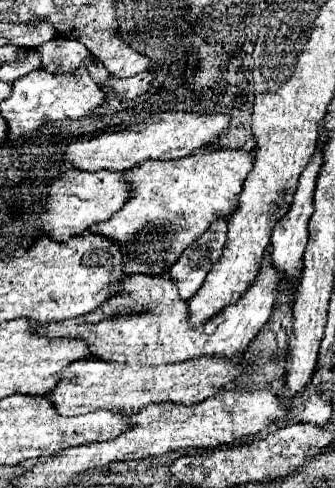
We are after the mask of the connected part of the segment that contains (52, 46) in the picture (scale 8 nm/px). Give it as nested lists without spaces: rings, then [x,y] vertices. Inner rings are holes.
[[[54,38],[42,46],[36,48],[42,54],[42,66],[44,70],[52,74],[72,72],[80,68],[82,60],[90,56],[86,46],[82,46],[78,40],[68,38]]]

